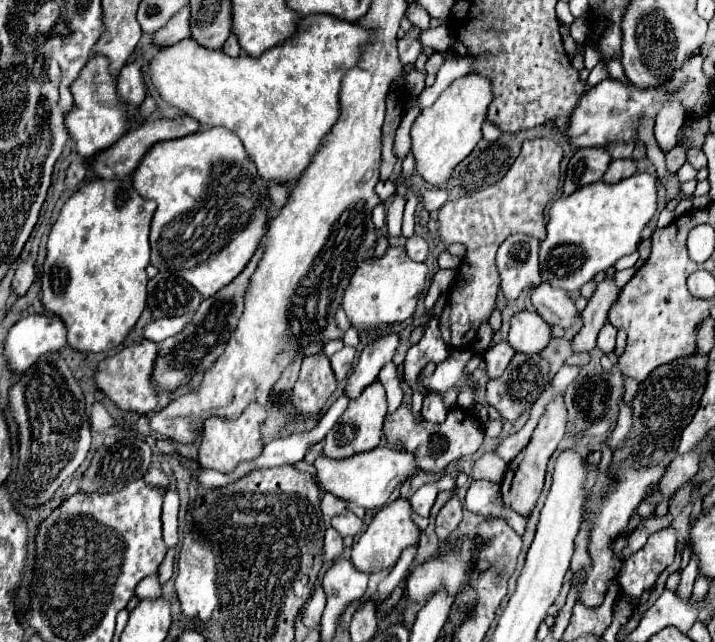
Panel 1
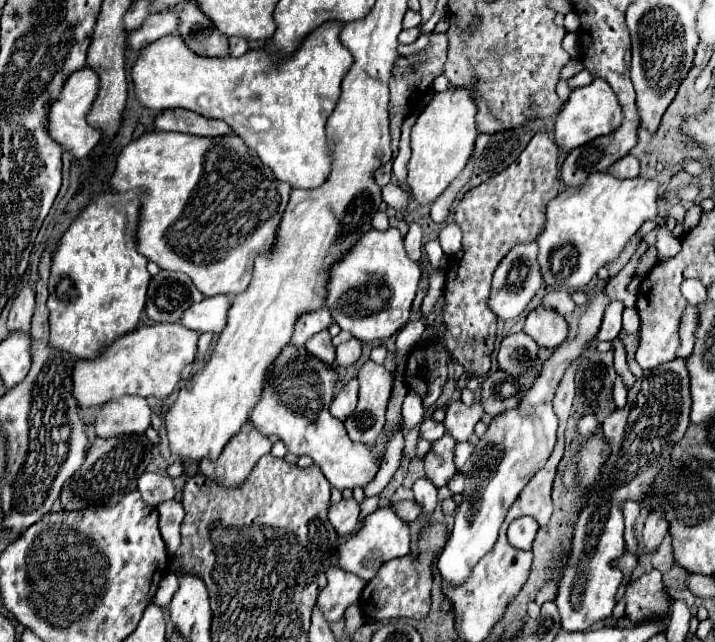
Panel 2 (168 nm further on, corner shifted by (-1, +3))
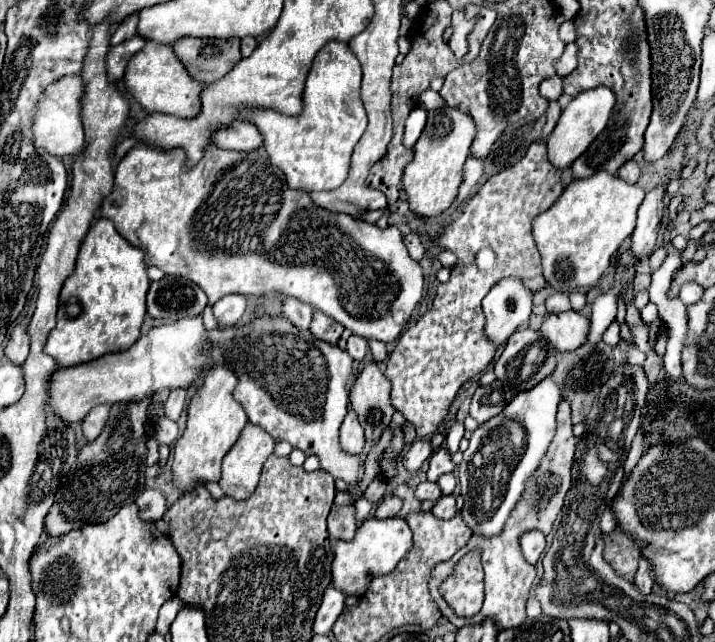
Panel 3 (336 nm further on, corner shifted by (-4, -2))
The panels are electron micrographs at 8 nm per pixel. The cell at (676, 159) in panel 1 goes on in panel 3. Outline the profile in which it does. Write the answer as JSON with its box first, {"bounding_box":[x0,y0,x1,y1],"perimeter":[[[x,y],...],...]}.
{"bounding_box":[618,159,640,183],"perimeter":[[[630,159],[630,161],[626,161],[626,163],[618,169],[618,177],[624,179],[624,181],[628,181],[628,183],[636,183],[638,177],[640,177],[640,167],[636,165],[634,159]]]}

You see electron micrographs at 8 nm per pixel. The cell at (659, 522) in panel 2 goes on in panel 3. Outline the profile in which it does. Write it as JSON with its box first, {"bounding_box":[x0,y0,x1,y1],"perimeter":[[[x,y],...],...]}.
{"bounding_box":[634,557,654,595],"perimeter":[[[644,557],[640,559],[640,567],[638,567],[636,575],[634,575],[634,585],[638,587],[638,591],[642,591],[642,595],[648,595],[652,591],[652,585],[654,585],[652,567]]]}

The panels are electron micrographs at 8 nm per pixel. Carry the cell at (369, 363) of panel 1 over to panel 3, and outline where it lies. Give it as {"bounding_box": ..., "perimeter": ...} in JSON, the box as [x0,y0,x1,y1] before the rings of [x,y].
{"bounding_box":[340,411,364,455],"perimeter":[[[348,411],[342,427],[340,427],[340,445],[350,455],[360,455],[364,447],[364,429],[360,427],[354,411]]]}

